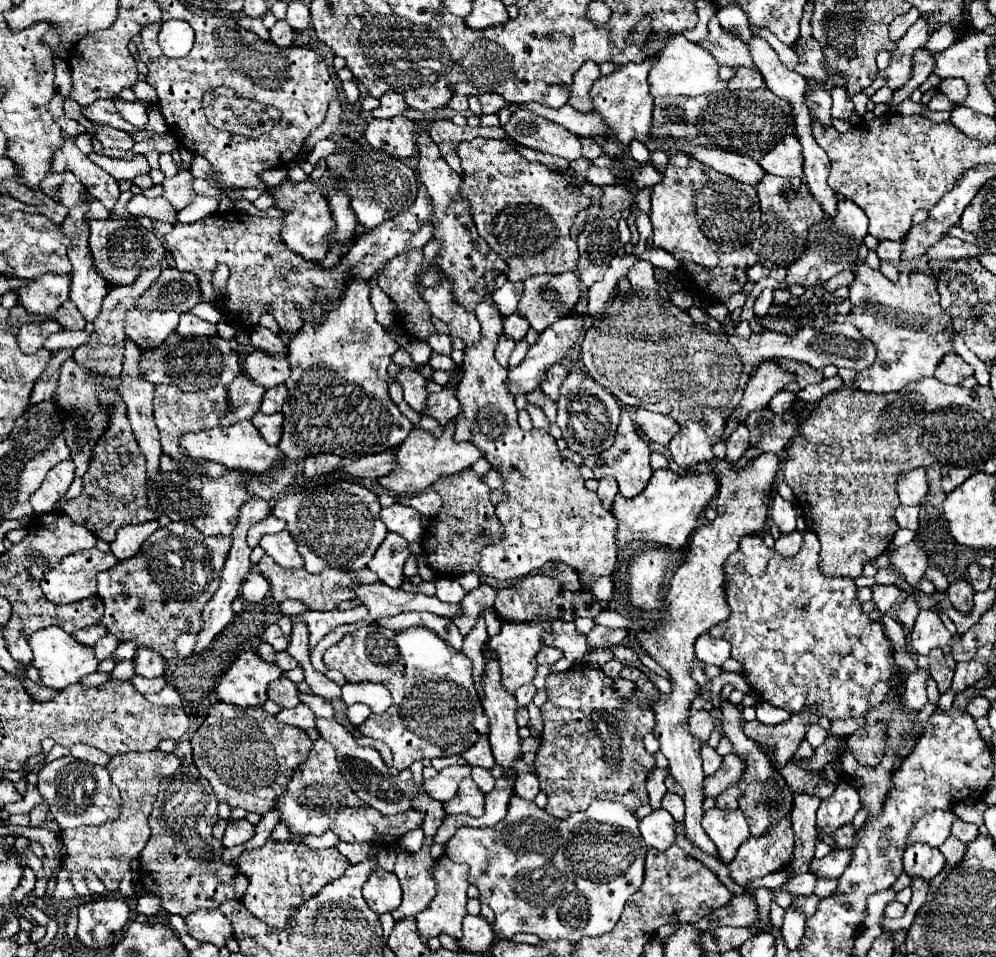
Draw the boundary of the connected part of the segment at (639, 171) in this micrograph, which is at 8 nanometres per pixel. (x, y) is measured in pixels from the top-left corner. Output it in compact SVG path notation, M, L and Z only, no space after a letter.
M645 163L645 165L639 165L633 175L631 175L637 183L643 183L647 187L653 187L655 183L659 183L663 179L663 173L659 173L651 163Z

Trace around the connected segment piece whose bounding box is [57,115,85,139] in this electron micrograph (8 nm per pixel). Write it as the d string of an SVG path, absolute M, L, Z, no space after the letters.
M65 115L57 119L57 125L59 125L59 127L61 127L61 131L65 133L65 137L69 137L69 139L73 139L73 137L77 137L77 135L85 133L85 127L83 127L79 121L73 121L73 119L65 117Z

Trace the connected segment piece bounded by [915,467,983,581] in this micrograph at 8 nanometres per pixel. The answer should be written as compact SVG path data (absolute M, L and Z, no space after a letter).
M927 469L927 477L929 477L929 493L927 499L921 503L921 513L919 513L919 527L915 533L915 539L923 545L927 559L929 559L929 567L939 569L949 581L955 581L959 577L963 577L967 573L967 563L975 561L979 557L979 549L971 549L971 547L963 547L959 543L955 543L955 539L951 539L949 527L947 527L947 519L943 517L941 511L941 503L945 501L947 493L941 489L941 471L939 469Z

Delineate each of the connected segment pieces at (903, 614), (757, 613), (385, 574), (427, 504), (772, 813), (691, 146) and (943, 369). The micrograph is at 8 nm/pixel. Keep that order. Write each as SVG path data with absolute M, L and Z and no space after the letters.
M907 597L907 599L901 603L901 607L899 607L899 623L907 625L905 629L911 631L913 623L915 623L915 619L917 619L917 613L919 613L919 607L917 607L915 599L913 599L913 597Z
M805 531L805 541L801 551L795 557L781 557L775 549L765 547L763 537L759 535L747 535L741 539L741 547L735 555L729 557L729 561L725 563L725 573L727 573L727 603L731 607L731 615L727 621L717 623L715 627L709 629L709 633L713 637L723 637L731 643L731 657L735 661L739 661L745 669L745 677L749 683L753 683L757 695L769 703L773 703L775 707L781 707L789 713L797 713L805 707L813 707L819 711L819 715L825 715L829 719L839 719L839 717L861 717L865 715L865 711L869 709L869 695L871 689L877 681L887 681L889 675L893 673L893 647L883 631L883 625L879 621L869 621L869 615L861 611L861 605L857 603L857 587L853 583L853 579L849 577L827 577L821 573L819 569L819 541L815 539L815 535L811 535L811 531Z
M389 533L367 567L375 571L385 585L395 589L403 583L403 565L409 557L413 557L413 553L409 551L407 541L395 533Z
M423 491L419 495L409 495L409 497L399 497L399 503L409 505L417 509L425 517L433 517L439 513L441 507L441 497L435 491Z
M721 699L721 721L723 721L723 733L729 737L729 741L733 743L733 751L743 755L747 759L747 763L751 763L751 767L747 767L747 775L743 775L743 779L739 781L739 789L741 789L741 803L739 809L747 815L747 821L751 825L751 835L753 837L763 837L773 823L777 823L777 819L787 819L791 815L793 809L793 793L789 791L785 779L779 775L779 771L771 765L769 757L765 757L759 749L757 743L747 739L743 735L741 729L741 715L737 711L737 707L727 701Z
M673 143L679 151L691 153L691 157L695 157L697 161L713 167L719 173L725 173L737 181L749 183L749 185L757 185L761 183L761 179L765 177L763 167L753 161L747 155L739 155L739 153L727 153L727 151L719 151L719 149L705 149L705 147L695 147L695 143Z
M947 355L947 359L943 359L943 363L935 371L935 377L947 385L959 385L971 375L971 365L967 365L959 355Z

